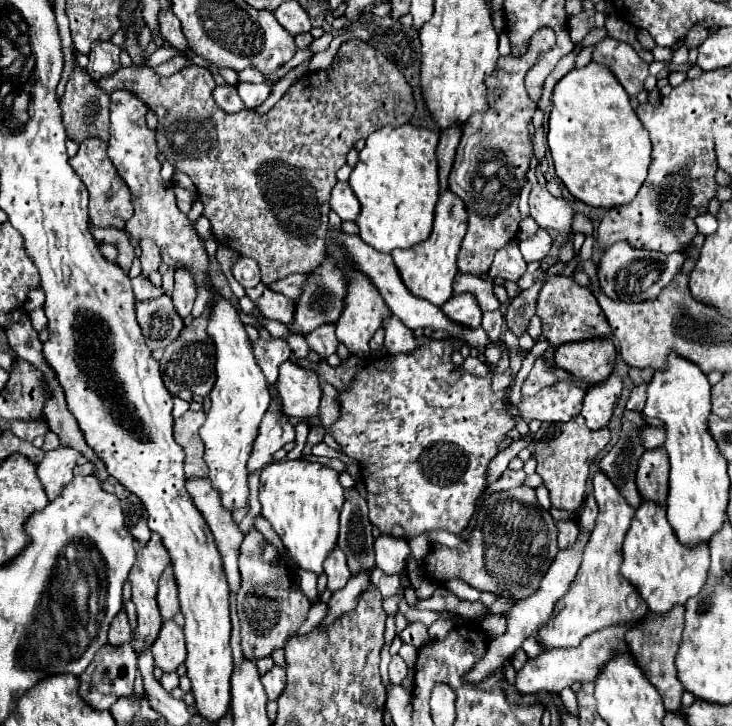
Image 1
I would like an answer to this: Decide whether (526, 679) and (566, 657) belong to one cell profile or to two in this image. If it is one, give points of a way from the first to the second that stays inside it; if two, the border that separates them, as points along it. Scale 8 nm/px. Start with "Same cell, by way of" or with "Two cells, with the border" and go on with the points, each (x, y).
Same cell, by way of (531, 675)

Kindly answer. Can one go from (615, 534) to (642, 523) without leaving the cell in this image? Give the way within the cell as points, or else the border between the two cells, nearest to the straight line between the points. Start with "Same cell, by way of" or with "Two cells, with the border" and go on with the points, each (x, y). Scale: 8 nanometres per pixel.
Two cells, with the border (636, 507), (635, 515), (623, 542), (624, 560), (621, 564), (621, 574), (635, 586), (649, 607)

